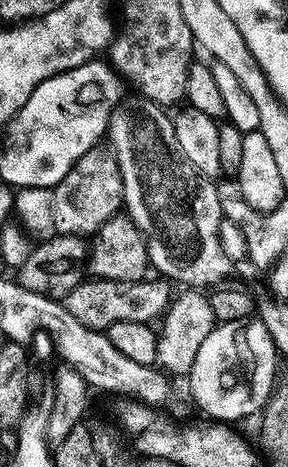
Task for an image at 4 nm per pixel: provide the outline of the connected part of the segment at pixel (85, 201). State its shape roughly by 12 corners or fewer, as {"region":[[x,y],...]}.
{"region":[[108,147],[86,151],[52,190],[57,234],[95,235],[121,212]]}

